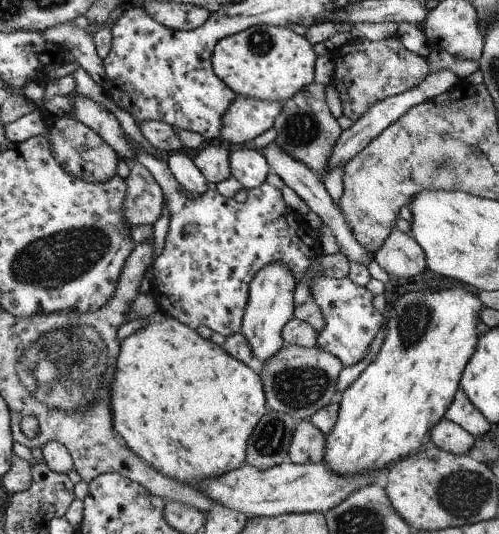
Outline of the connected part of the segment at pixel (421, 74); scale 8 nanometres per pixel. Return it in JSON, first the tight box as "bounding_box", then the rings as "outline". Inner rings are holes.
{"bounding_box":[331,36,430,122],"outline":[[[396,36],[380,41],[350,40],[337,49],[331,48],[331,53],[336,66],[332,84],[341,99],[344,116],[353,122],[379,101],[415,88],[430,73],[427,58],[405,49]]]}

